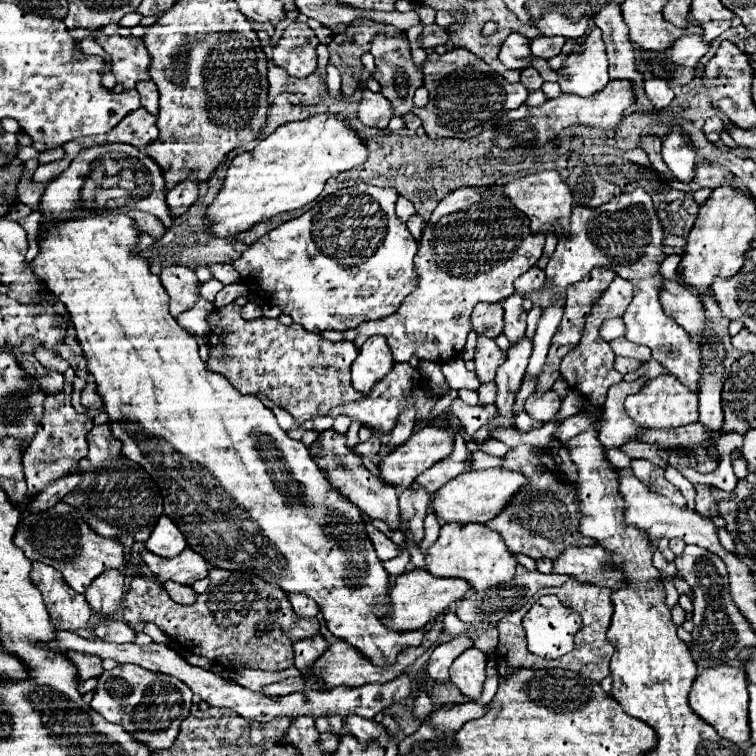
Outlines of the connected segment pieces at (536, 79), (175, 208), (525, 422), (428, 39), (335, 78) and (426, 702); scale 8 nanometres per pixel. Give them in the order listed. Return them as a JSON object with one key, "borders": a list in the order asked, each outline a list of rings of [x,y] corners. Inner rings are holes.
{"borders":[[[[524,68],[524,70],[522,70],[522,76],[520,76],[520,82],[522,82],[528,90],[538,90],[538,88],[544,84],[544,80],[540,78],[540,74],[538,74],[534,68]]],[[[186,178],[184,182],[178,182],[168,194],[166,194],[166,202],[170,206],[170,214],[178,216],[184,214],[186,208],[190,204],[194,204],[198,198],[198,182],[196,178]]],[[[520,412],[520,414],[516,416],[516,420],[514,420],[514,426],[516,426],[518,430],[522,430],[522,432],[530,432],[530,430],[534,430],[534,428],[540,428],[542,422],[532,420],[526,412]]],[[[436,24],[424,26],[424,32],[420,34],[420,44],[424,48],[436,48],[438,44],[448,44],[448,32]]],[[[332,64],[327,65],[326,83],[331,96],[338,98],[341,94],[341,74],[339,70]]],[[[422,690],[422,692],[418,692],[418,696],[416,696],[416,700],[414,700],[414,716],[418,716],[418,718],[428,718],[430,712],[432,712],[432,702],[430,702],[428,694]]]]}

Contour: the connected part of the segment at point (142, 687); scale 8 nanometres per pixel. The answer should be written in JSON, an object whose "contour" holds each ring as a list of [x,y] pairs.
{"contour":[[[120,664],[98,676],[90,706],[108,722],[120,724],[134,740],[142,742],[150,750],[158,750],[170,748],[176,742],[182,720],[190,716],[192,690],[168,674],[150,672],[136,664]]]}

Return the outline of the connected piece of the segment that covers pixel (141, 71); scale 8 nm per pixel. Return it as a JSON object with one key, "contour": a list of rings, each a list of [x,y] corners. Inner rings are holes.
{"contour":[[[96,36],[96,42],[104,48],[106,54],[110,54],[112,60],[112,74],[116,76],[116,82],[122,84],[124,88],[134,88],[136,82],[140,80],[150,80],[150,64],[152,64],[152,56],[148,54],[144,40],[142,38],[134,38],[134,36]]]}

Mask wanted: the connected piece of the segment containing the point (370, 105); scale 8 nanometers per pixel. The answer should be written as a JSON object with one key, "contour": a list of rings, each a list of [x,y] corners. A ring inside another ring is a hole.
{"contour":[[[368,88],[362,90],[362,98],[358,102],[358,120],[364,126],[384,130],[392,118],[390,104],[382,94],[374,94]]]}

